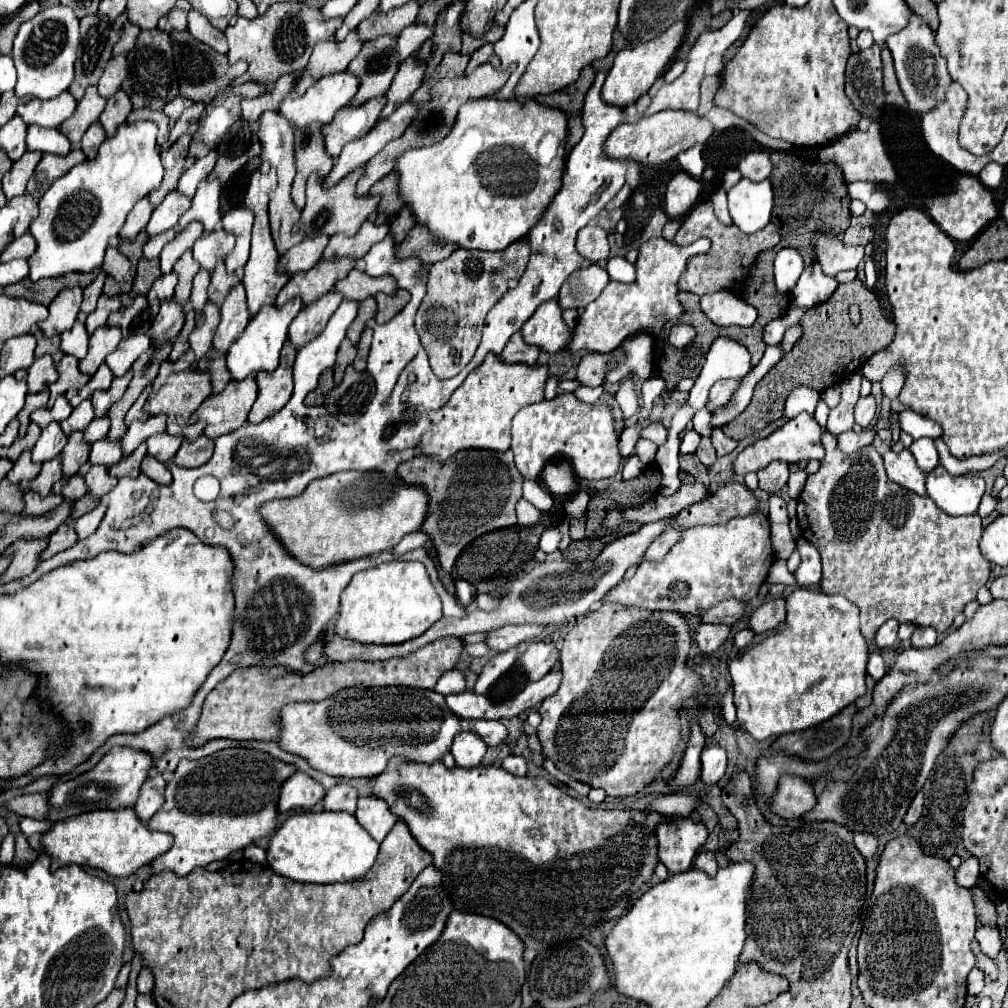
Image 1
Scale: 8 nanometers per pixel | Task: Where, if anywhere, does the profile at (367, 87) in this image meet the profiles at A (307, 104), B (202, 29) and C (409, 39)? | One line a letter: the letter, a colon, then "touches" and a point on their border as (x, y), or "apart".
A: touches (357, 86)
B: apart
C: touches (396, 50)

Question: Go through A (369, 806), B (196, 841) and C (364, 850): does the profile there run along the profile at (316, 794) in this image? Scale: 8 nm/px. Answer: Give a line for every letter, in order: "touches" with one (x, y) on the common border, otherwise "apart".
A: apart
B: touches (280, 789)
C: touches (301, 810)

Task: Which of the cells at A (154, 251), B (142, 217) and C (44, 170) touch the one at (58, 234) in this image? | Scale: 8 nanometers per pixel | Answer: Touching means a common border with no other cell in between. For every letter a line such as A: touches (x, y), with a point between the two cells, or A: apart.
A: apart
B: touches (127, 214)
C: touches (61, 176)

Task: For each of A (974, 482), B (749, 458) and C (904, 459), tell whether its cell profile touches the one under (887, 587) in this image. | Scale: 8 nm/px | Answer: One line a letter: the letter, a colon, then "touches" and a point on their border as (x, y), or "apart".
A: touches (946, 512)
B: touches (823, 447)
C: touches (896, 482)

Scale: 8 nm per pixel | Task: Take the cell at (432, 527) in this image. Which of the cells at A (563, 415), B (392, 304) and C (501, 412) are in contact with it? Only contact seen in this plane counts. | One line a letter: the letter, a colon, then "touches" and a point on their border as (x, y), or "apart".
A: touches (515, 464)
B: apart
C: touches (461, 450)

